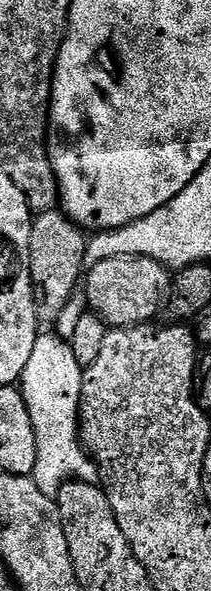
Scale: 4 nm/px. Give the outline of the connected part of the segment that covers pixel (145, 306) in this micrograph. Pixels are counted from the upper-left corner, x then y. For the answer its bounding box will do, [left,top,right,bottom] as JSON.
[83,255,174,329]

